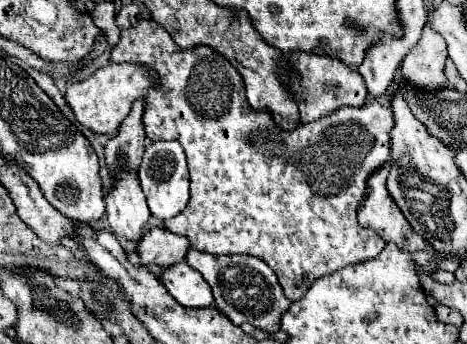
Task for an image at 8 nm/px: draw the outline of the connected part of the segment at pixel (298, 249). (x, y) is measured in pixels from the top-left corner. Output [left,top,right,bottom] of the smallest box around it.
[111,18,393,302]

